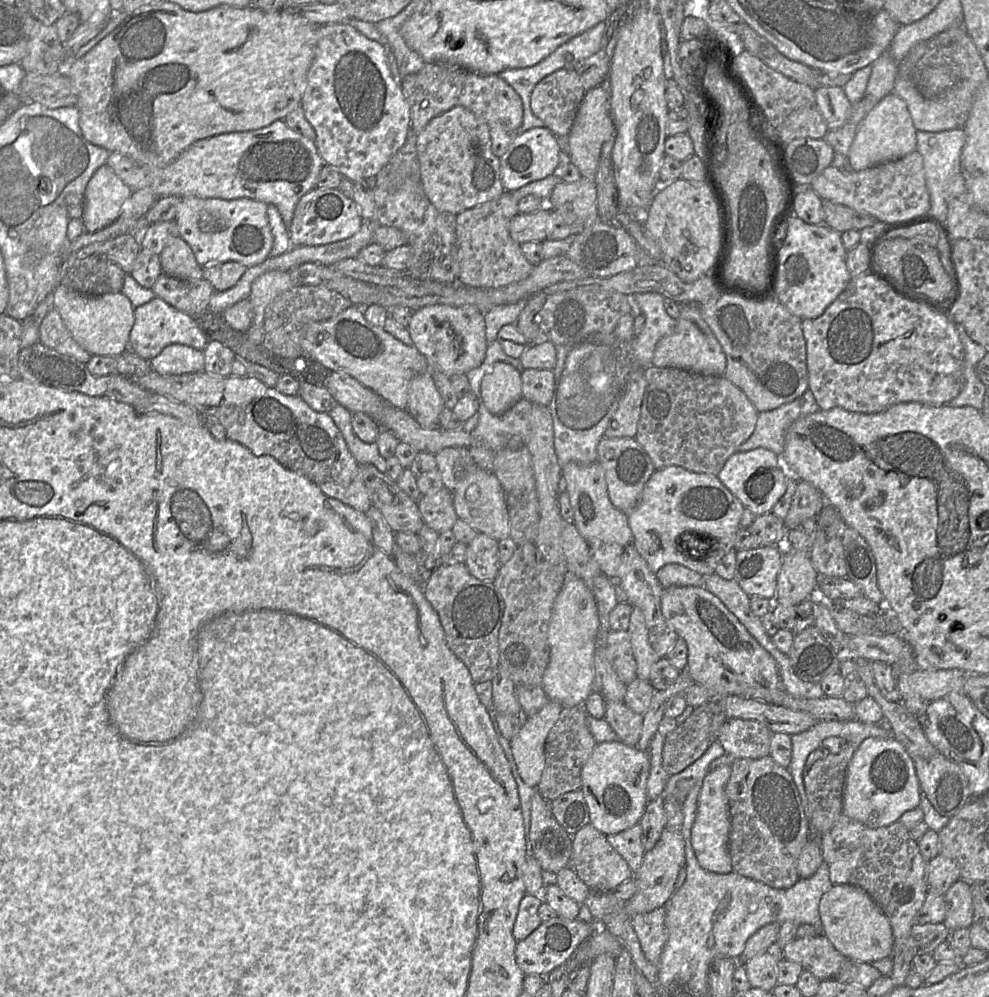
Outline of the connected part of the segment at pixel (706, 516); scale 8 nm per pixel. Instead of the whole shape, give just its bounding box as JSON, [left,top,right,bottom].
[627,466,743,573]

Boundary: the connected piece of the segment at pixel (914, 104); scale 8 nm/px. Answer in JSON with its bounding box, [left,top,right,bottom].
[893,42,969,132]

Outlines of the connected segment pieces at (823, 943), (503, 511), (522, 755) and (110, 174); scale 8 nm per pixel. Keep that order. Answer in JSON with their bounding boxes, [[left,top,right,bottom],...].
[[779,935,847,981],[453,467,509,541],[510,699,562,788],[84,166,133,233]]

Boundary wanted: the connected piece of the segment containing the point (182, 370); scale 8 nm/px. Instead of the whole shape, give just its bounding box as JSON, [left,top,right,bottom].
[149,344,204,376]

